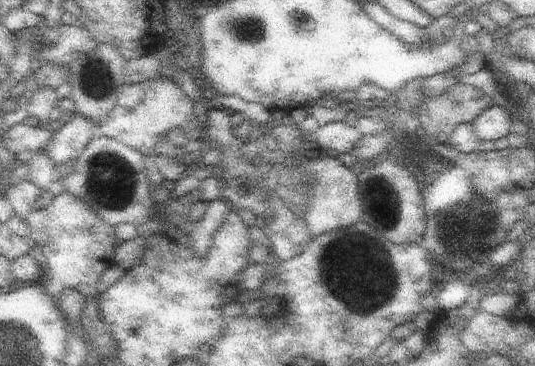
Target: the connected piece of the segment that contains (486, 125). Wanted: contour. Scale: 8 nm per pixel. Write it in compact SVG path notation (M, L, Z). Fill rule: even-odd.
M493 103L472 122L472 128L481 140L499 140L502 136L510 135L511 124L511 113Z

